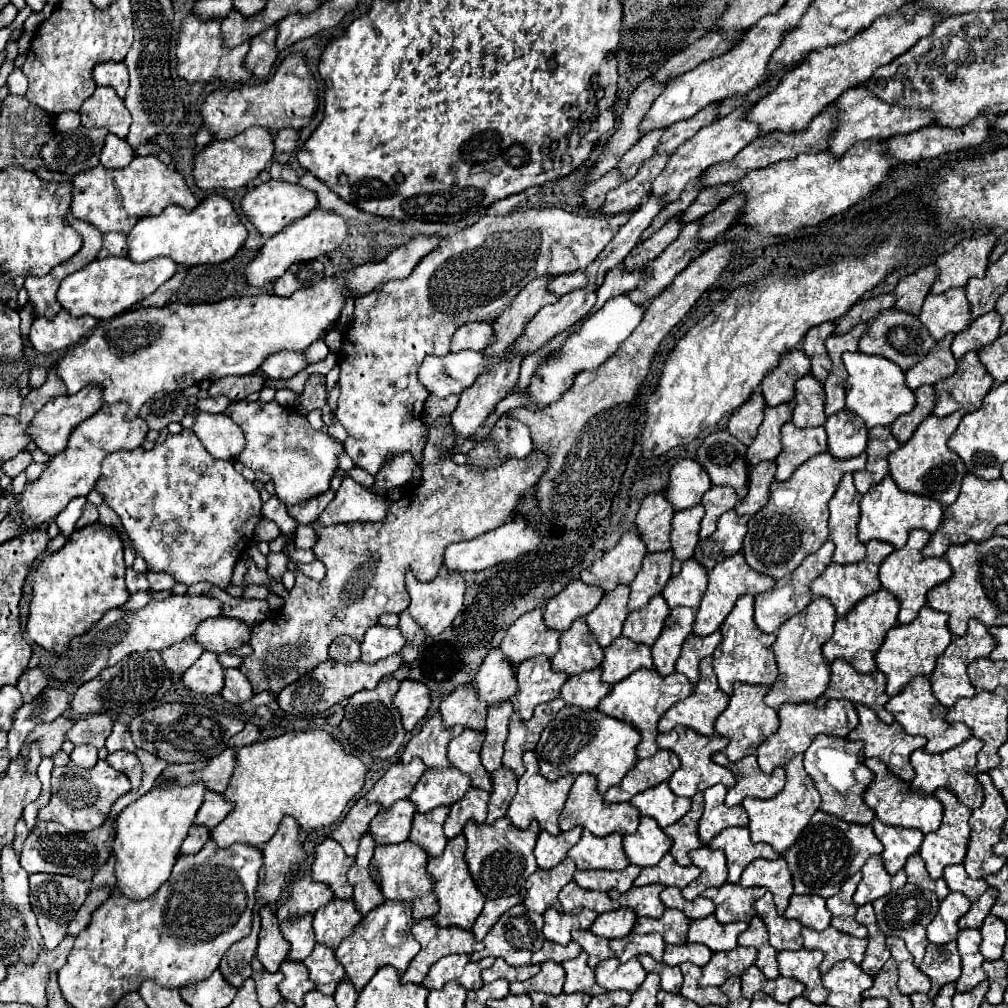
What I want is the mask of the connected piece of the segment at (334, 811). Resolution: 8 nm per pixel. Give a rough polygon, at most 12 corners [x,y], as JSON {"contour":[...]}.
{"contour":[[325,730],[237,750],[211,838],[263,846],[333,824],[367,766]]}

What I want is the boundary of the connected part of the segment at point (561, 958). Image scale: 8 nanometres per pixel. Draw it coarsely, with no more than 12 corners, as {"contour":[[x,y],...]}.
{"contour":[[545,940],[535,952],[532,964],[555,960],[557,964],[581,954],[573,940],[567,946]]}

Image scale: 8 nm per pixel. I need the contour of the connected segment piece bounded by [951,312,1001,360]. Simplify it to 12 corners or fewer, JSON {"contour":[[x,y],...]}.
{"contour":[[997,312],[975,318],[967,330],[955,334],[951,346],[959,360],[969,350],[999,338]]}

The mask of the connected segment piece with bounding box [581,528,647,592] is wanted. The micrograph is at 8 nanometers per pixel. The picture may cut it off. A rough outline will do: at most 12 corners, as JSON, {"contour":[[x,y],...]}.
{"contour":[[637,530],[583,570],[585,584],[611,592],[631,584],[647,550]]}

